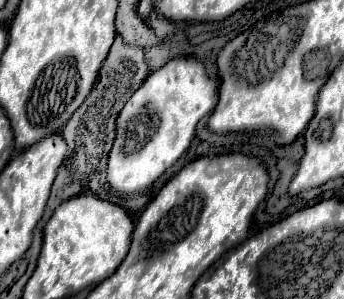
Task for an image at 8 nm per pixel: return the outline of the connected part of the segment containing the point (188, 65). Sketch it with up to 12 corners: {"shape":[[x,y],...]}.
{"shape":[[179,57],[117,117],[107,183],[153,185],[215,109],[219,83]]}

